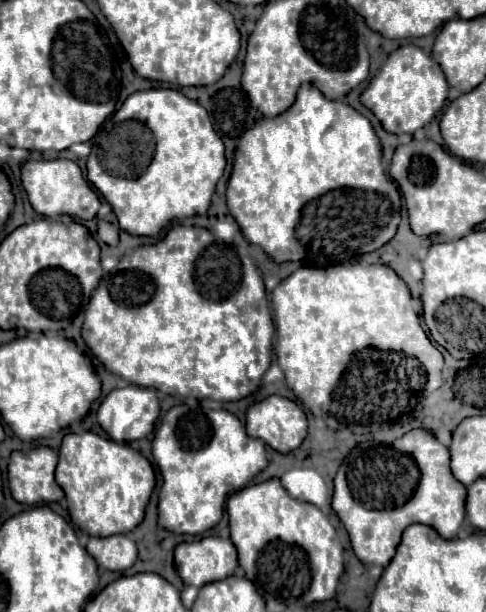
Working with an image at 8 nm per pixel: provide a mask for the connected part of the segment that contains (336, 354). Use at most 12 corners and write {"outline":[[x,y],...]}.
{"outline":[[387,265],[301,267],[273,289],[277,363],[329,425],[351,353],[445,359]]}

